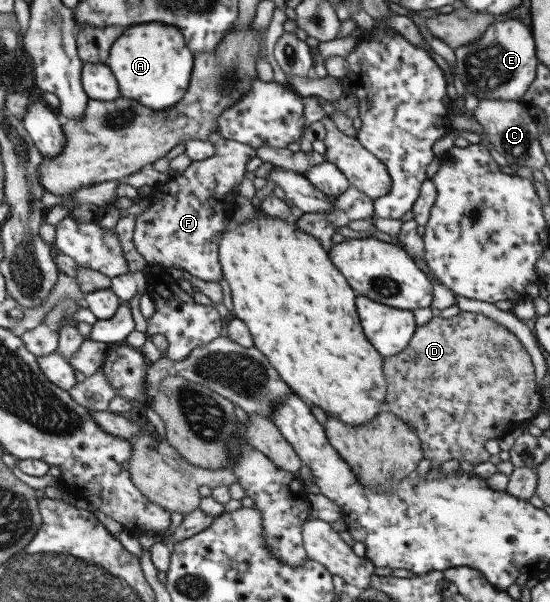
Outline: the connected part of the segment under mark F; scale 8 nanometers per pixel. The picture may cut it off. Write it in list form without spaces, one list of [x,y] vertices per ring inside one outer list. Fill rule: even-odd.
[[[212,134],[209,143],[213,145],[213,155],[202,161],[193,161],[181,173],[177,173],[169,181],[153,184],[147,195],[150,204],[134,219],[132,243],[146,263],[156,263],[165,268],[177,265],[181,270],[203,281],[218,281],[222,277],[222,269],[218,262],[217,242],[227,232],[229,224],[229,209],[233,205],[232,189],[239,185],[245,175],[245,165],[256,157],[256,151],[244,144],[222,139]]]

